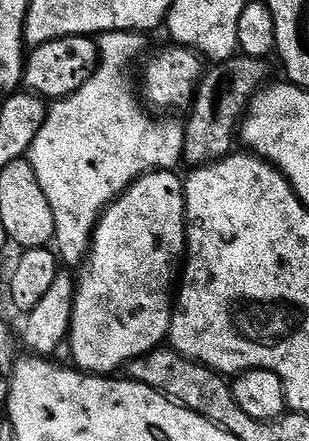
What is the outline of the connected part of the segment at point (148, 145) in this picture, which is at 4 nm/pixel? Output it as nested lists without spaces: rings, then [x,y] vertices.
[[[113,31],[98,34],[99,65],[95,68],[95,74],[76,93],[58,98],[48,108],[45,123],[31,144],[29,160],[37,175],[37,183],[41,183],[41,191],[45,191],[45,199],[49,199],[49,207],[53,207],[53,245],[64,266],[82,266],[86,262],[91,251],[91,234],[103,210],[138,177],[154,173],[157,169],[178,170],[183,161],[184,122],[180,118],[178,121],[175,115],[156,115],[149,111],[137,92],[136,74],[135,77],[131,74],[135,57],[144,56],[143,41],[145,37],[142,33]]]

